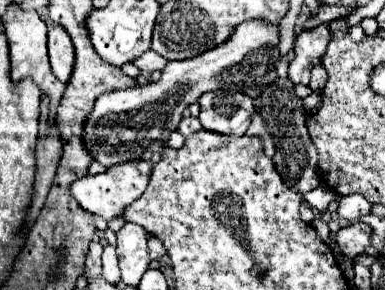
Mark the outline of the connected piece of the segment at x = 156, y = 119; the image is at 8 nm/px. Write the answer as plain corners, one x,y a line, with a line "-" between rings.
246,21
238,25
234,35
216,49
210,49
192,59
170,61
158,83
100,95
84,127
84,143
88,145
90,155
102,165
126,163
144,155
146,151
162,151
170,139
170,133
178,129
182,111
190,103
198,101
202,93
232,89
258,99
262,89
276,79
274,65
278,57
278,25

